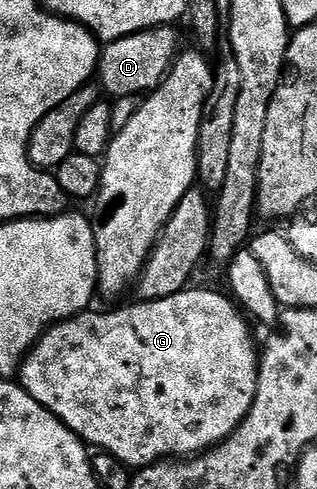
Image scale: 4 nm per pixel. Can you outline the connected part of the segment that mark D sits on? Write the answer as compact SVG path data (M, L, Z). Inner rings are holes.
M175 25L156 26L152 30L143 30L137 34L126 36L122 40L114 40L107 43L103 47L100 56L100 68L98 71L99 89L103 93L105 90L106 93L112 94L111 97L113 99L130 97L132 95L144 96L155 90L167 78L173 62L176 61L178 55L181 53L182 45L180 46L180 38L176 35L176 29Z

